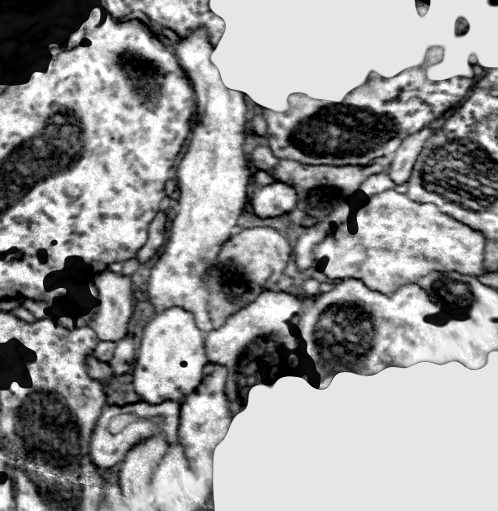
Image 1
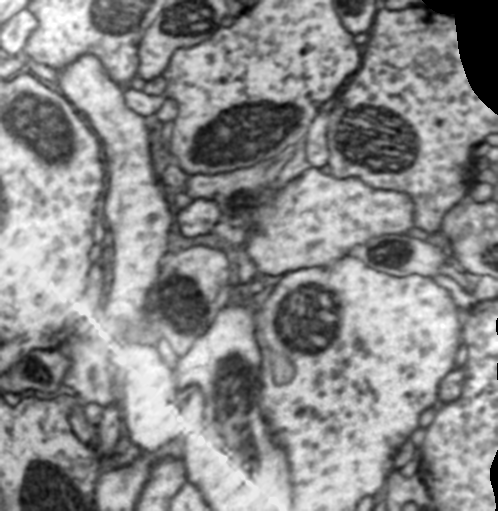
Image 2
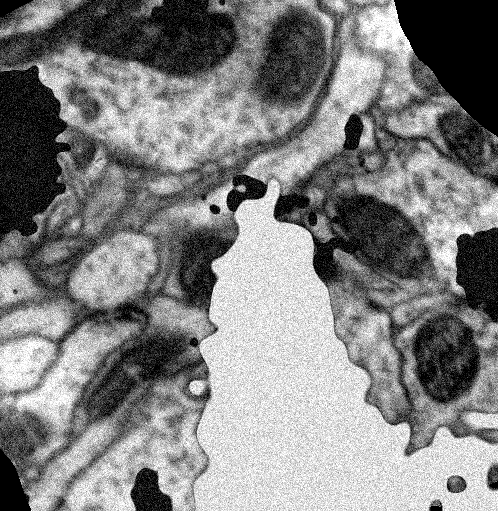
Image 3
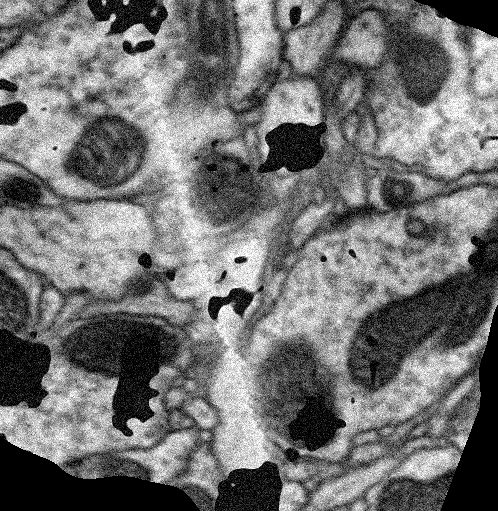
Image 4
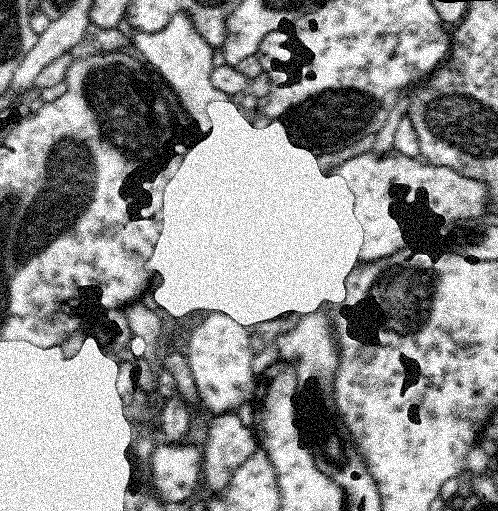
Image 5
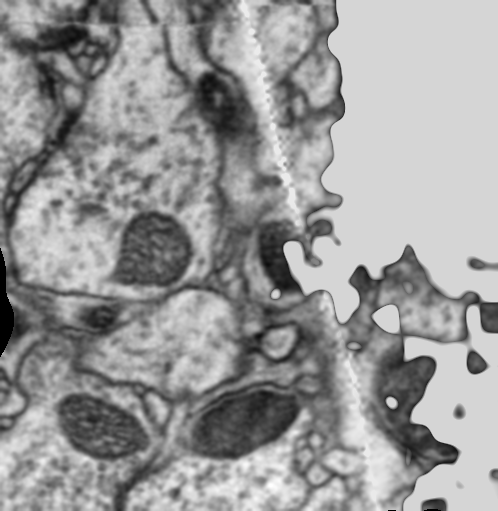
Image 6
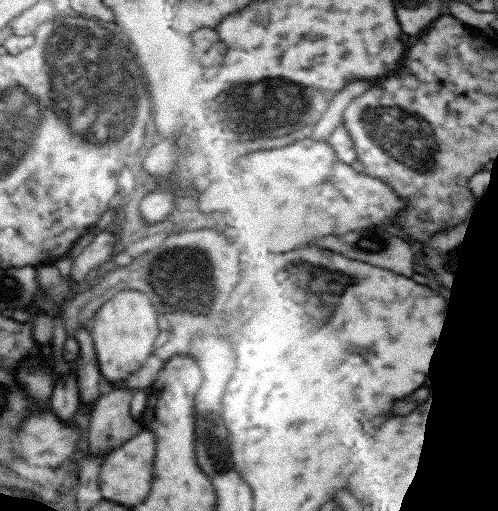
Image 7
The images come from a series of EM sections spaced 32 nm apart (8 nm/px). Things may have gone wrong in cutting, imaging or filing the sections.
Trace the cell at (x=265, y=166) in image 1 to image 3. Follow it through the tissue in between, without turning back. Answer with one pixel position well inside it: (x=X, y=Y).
(x=314, y=196)

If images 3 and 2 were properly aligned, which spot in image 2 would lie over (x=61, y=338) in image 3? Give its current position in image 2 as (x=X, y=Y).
(x=186, y=476)

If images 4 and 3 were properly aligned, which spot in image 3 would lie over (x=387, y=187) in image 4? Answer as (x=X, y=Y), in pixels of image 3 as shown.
(x=84, y=158)

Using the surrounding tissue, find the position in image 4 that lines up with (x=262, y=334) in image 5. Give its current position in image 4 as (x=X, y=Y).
(x=244, y=142)

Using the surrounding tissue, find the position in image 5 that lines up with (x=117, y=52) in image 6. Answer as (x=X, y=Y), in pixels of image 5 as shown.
(x=431, y=498)

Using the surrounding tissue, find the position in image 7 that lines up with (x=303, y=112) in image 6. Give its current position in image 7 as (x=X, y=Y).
(x=135, y=392)

